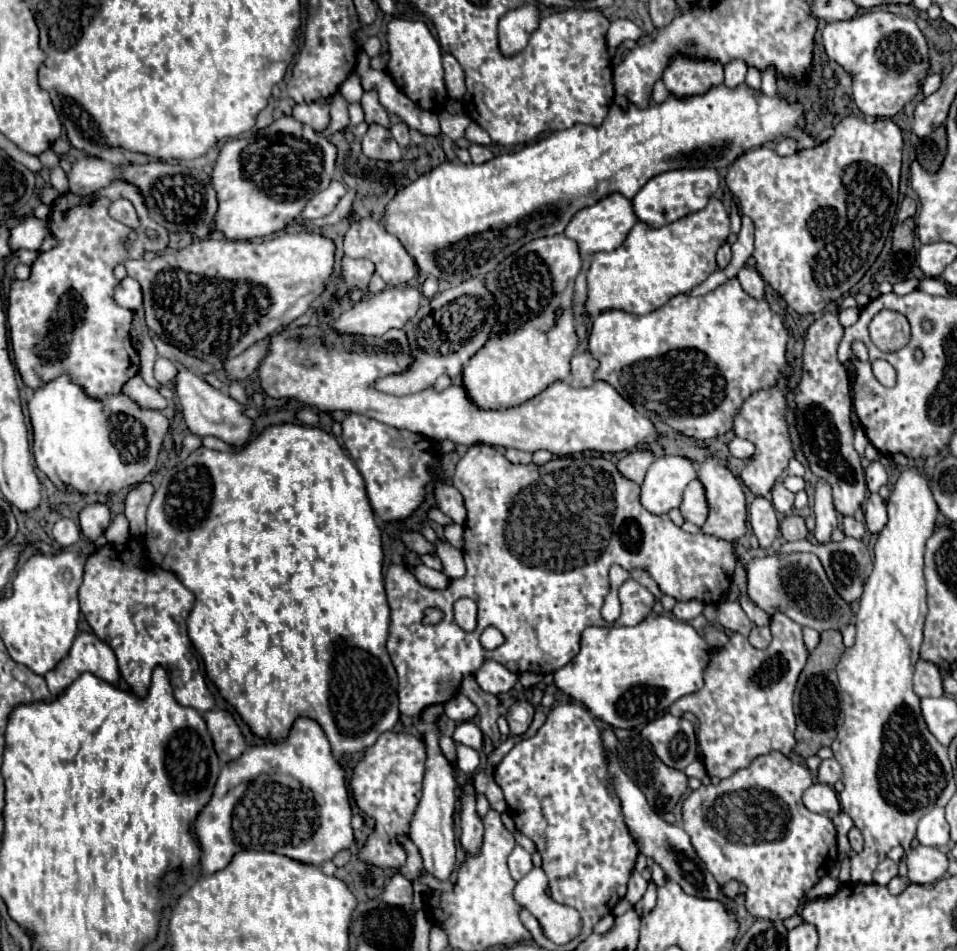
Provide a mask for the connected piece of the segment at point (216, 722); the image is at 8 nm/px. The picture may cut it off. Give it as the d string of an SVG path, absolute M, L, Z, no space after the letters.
M211 710L203 714L207 728L215 742L215 752L223 764L237 760L243 750L247 748L245 736L241 734L241 728L237 726L235 718L227 710Z

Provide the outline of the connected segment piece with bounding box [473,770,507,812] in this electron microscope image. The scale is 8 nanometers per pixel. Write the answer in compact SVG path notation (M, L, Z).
M479 770L473 774L473 786L477 792L485 794L487 800L489 800L489 806L497 812L505 812L507 810L507 804L505 804L505 798L503 798L503 792L501 788L495 784L493 776L487 774L485 770Z

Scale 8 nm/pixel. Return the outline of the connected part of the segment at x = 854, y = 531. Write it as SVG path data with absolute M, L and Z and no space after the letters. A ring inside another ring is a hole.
M845 516L843 518L843 532L845 532L845 536L851 536L851 538L863 538L865 536L865 524L857 522L853 516Z

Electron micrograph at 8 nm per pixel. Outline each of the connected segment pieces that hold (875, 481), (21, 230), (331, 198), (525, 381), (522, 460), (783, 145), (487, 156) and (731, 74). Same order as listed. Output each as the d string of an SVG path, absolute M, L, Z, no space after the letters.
M873 462L867 470L865 470L865 476L867 476L867 488L871 492L879 492L879 488L883 484L887 484L887 470L885 466L881 466L879 462Z
M21 222L19 226L11 228L11 234L9 234L9 248L13 252L25 248L25 250L39 250L37 246L41 244L41 236L39 232L39 222Z
M333 180L333 182L329 184L329 188L325 188L325 190L319 192L319 194L315 194L315 196L307 202L305 210L301 212L301 218L305 218L305 220L315 220L315 218L323 218L323 216L331 214L333 208L337 206L337 202L345 196L345 192L347 192L347 188L345 188L341 182L335 182L335 180Z
M557 234L531 240L485 276L487 290L495 298L497 320L487 344L463 368L463 386L477 406L491 410L519 406L555 380L569 378L569 362L579 346L573 322L573 284L581 264L575 240Z
M507 450L505 458L513 464L529 464L531 462L531 454L529 452L521 452L521 450Z
M785 138L781 140L777 146L775 146L775 152L779 156L789 156L789 154L795 154L797 152L797 142L793 138Z
M471 144L469 146L469 154L471 154L471 160L473 164L481 164L481 162L487 162L493 158L493 152L487 148L487 146L479 146L479 144Z
M731 60L725 66L725 86L735 88L735 86L743 84L745 82L745 74L747 74L745 60Z

